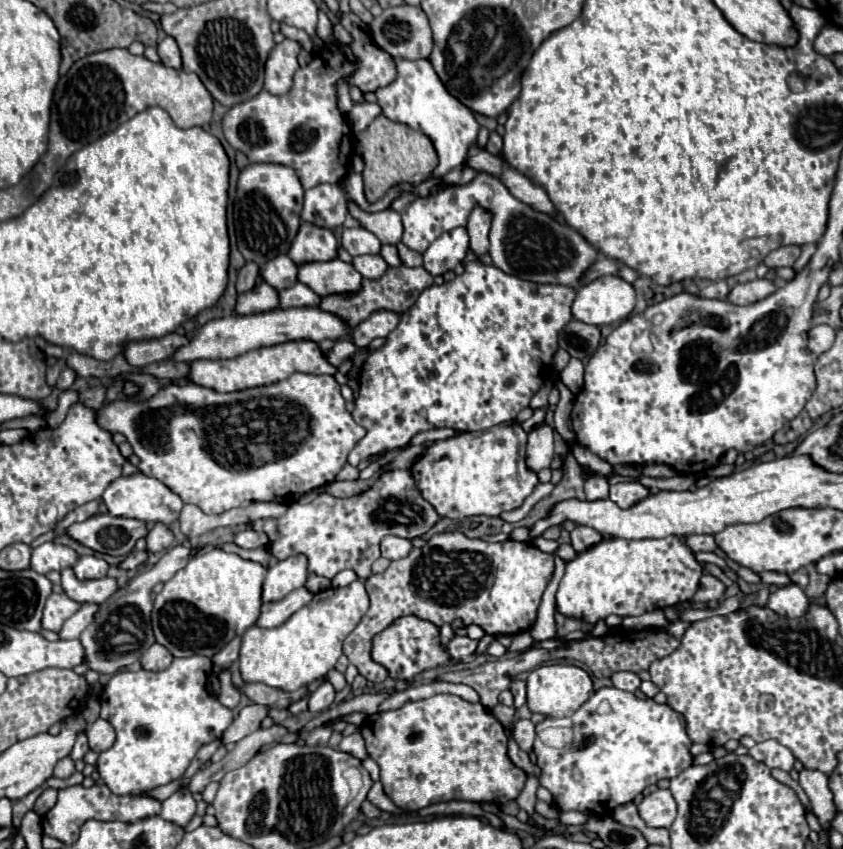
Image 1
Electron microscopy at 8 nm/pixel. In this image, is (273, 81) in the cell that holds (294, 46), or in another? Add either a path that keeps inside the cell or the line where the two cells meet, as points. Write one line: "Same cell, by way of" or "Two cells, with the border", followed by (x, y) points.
Same cell, by way of (279, 49), (270, 81)

